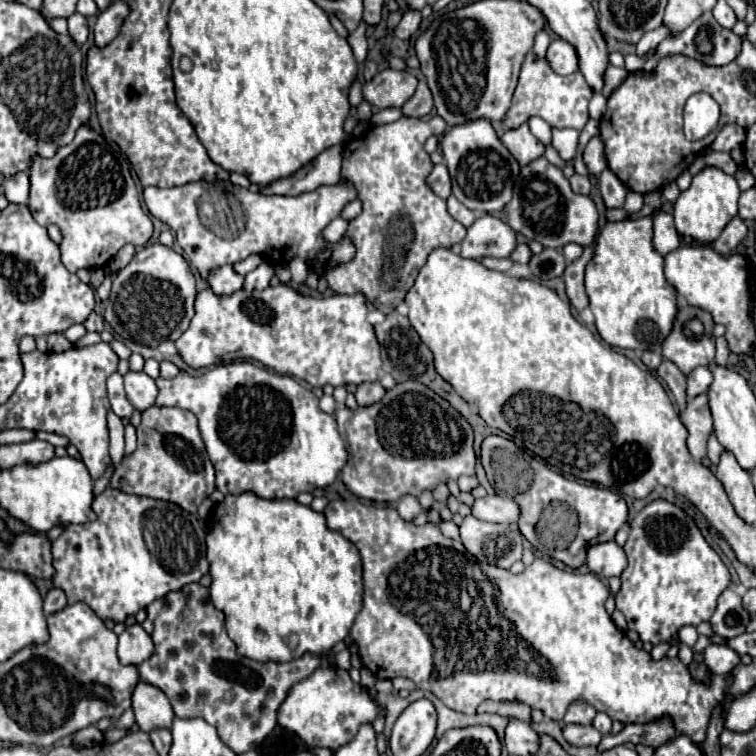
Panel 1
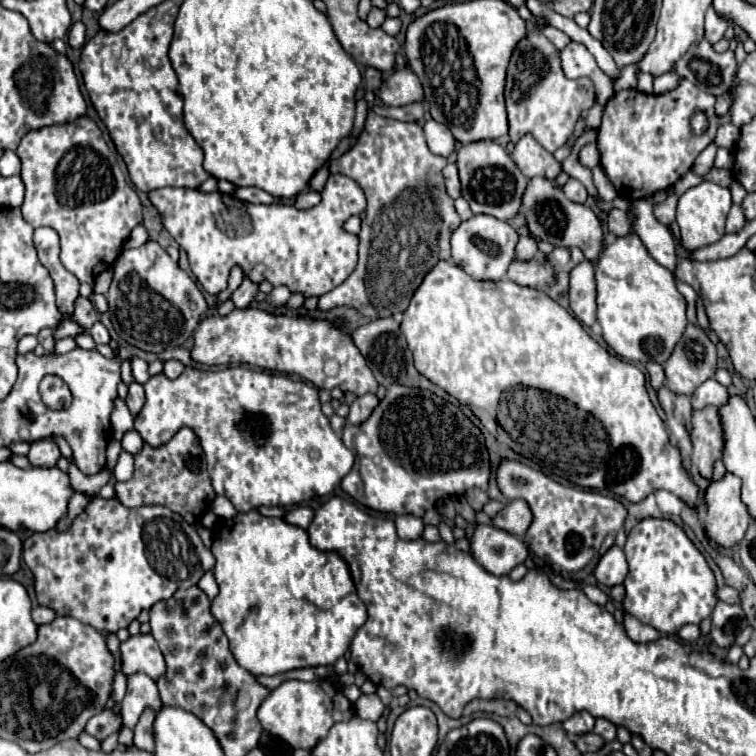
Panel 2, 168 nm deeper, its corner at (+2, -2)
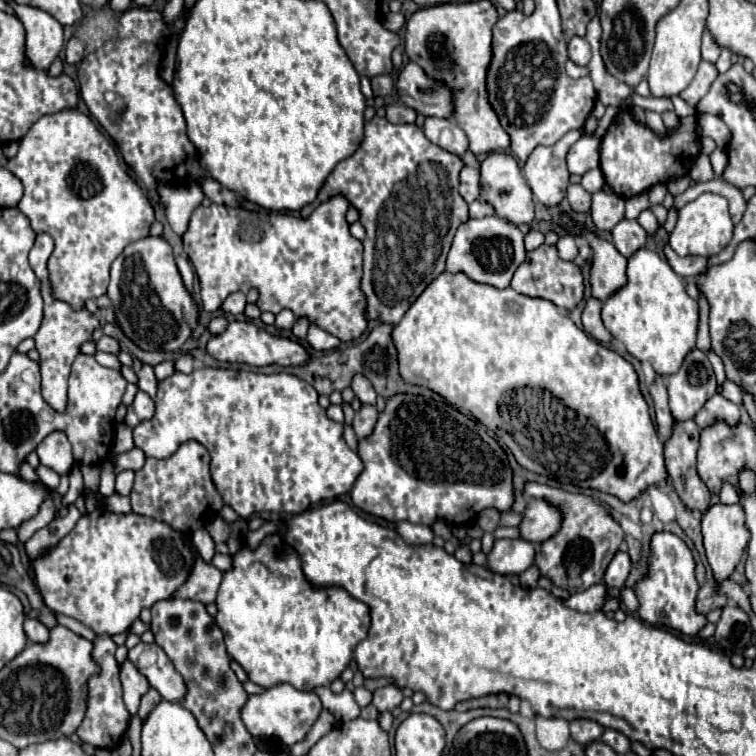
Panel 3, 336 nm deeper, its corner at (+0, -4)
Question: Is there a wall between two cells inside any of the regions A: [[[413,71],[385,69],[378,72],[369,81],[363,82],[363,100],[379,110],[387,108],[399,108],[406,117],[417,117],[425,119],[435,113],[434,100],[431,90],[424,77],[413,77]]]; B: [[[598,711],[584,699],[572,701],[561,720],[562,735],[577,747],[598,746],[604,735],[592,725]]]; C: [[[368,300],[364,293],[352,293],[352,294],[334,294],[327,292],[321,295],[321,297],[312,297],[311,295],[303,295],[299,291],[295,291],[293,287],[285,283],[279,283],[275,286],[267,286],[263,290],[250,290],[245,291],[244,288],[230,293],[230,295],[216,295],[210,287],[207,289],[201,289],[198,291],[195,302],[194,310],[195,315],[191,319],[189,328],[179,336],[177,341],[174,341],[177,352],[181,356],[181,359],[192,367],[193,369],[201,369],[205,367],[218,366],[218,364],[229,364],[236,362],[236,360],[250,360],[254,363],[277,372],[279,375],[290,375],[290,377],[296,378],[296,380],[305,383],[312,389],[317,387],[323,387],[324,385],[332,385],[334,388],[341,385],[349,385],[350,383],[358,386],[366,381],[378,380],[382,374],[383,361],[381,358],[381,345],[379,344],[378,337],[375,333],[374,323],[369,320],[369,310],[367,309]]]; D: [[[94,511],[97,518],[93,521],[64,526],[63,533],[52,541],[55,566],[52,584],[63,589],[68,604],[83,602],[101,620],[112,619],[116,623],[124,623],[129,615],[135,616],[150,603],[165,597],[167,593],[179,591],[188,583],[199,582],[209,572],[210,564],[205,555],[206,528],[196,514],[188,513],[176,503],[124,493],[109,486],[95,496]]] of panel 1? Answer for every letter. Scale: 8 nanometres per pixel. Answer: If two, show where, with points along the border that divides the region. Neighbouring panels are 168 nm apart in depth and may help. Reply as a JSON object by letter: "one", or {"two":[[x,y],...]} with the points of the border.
{"A":{"two":[[420,78],[411,96],[402,105],[401,109]]},"B":{"two":[[562,723],[577,722],[591,725]]},"C":"one","D":"one"}

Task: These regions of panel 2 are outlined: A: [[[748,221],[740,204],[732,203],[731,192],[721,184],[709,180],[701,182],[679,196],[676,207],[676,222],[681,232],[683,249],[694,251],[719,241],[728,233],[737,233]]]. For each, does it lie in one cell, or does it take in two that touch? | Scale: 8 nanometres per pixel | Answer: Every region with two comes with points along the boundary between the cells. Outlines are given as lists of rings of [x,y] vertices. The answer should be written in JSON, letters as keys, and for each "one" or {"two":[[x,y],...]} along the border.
{"A":{"two":[[732,203],[725,218],[726,233]]}}

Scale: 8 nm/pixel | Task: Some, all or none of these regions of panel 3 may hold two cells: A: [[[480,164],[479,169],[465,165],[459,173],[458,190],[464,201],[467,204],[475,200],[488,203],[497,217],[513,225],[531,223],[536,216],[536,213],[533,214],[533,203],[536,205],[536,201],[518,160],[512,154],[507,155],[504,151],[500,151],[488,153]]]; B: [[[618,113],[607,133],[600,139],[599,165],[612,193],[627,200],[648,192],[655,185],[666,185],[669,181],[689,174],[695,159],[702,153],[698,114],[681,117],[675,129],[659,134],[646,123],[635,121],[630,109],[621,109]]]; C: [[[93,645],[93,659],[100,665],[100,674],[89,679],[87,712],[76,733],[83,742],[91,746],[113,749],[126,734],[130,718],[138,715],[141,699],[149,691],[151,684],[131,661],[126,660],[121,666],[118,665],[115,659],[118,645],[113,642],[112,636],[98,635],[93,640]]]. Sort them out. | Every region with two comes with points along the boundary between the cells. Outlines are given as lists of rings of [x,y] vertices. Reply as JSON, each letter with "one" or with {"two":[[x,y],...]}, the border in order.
{"A":{"two":[[479,169],[479,184],[478,199]]},"B":"one","C":{"two":[[120,666],[119,685],[121,687],[122,699],[124,707],[132,715]]}}

